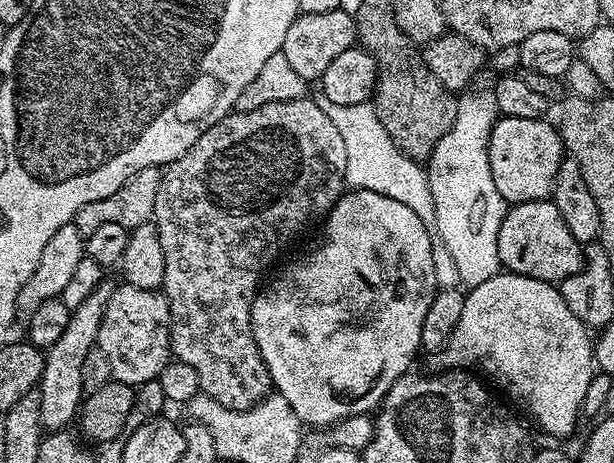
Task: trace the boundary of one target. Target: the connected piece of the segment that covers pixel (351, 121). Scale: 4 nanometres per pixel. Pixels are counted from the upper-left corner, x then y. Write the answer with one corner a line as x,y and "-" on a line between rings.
321,99
319,105
326,118
334,122
338,134
342,134
342,143
346,145
345,185
352,190
365,188
374,194
386,194
386,198
404,203
428,232
435,233
434,194
430,194
425,165
419,160
410,159
402,154
402,150
398,150
398,146
394,146
394,138
390,138
390,134
386,134
386,126
378,122
371,102
358,106
337,106
335,102

